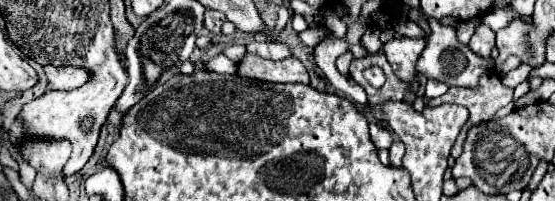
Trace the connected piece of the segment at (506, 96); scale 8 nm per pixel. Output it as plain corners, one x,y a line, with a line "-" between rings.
486,73
484,77
480,77
480,85
476,89
452,87
444,95
426,101
426,105
456,103
456,105
464,105
470,111
470,119
462,127
458,139
456,139
456,143
452,147
452,157
456,159
462,153
462,145
466,141
466,133
468,133
470,125
478,125
482,121
490,121
496,115
498,109
502,109
504,105
512,103
512,99
514,99
512,95
514,93
510,89
506,89
496,75

